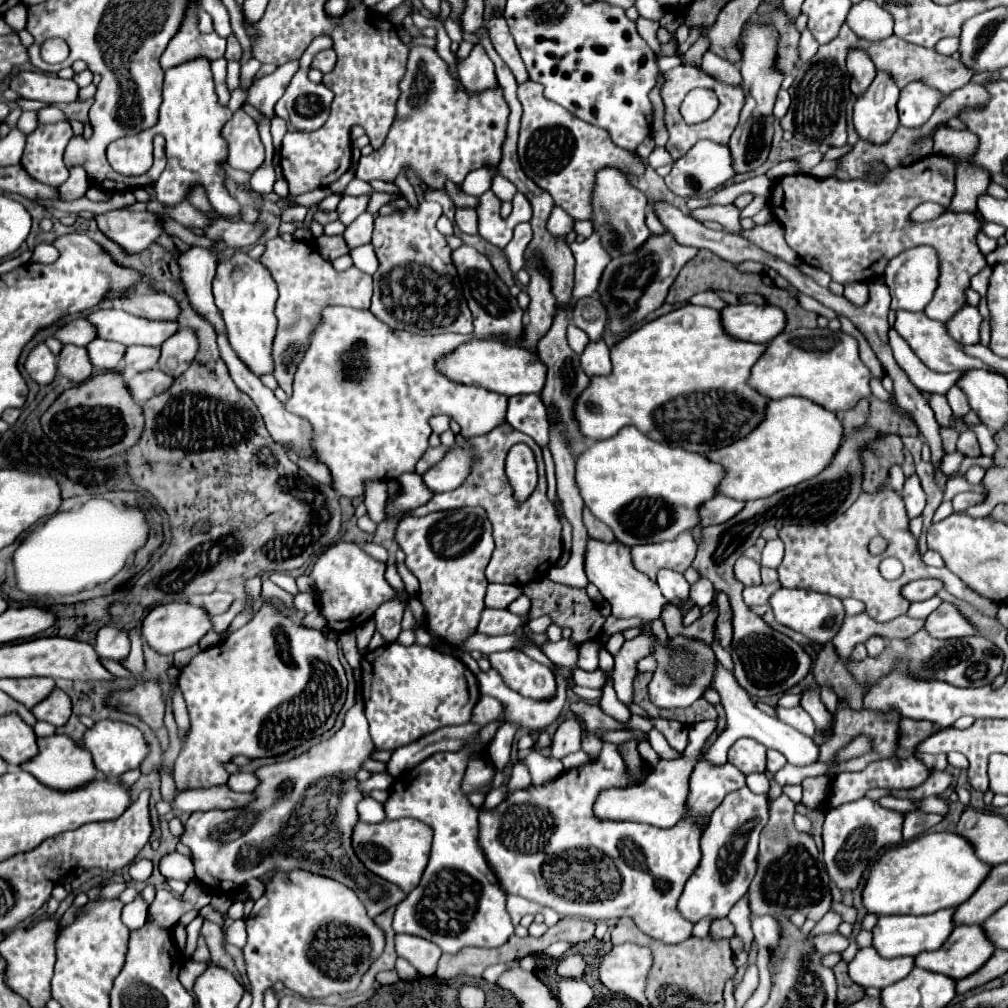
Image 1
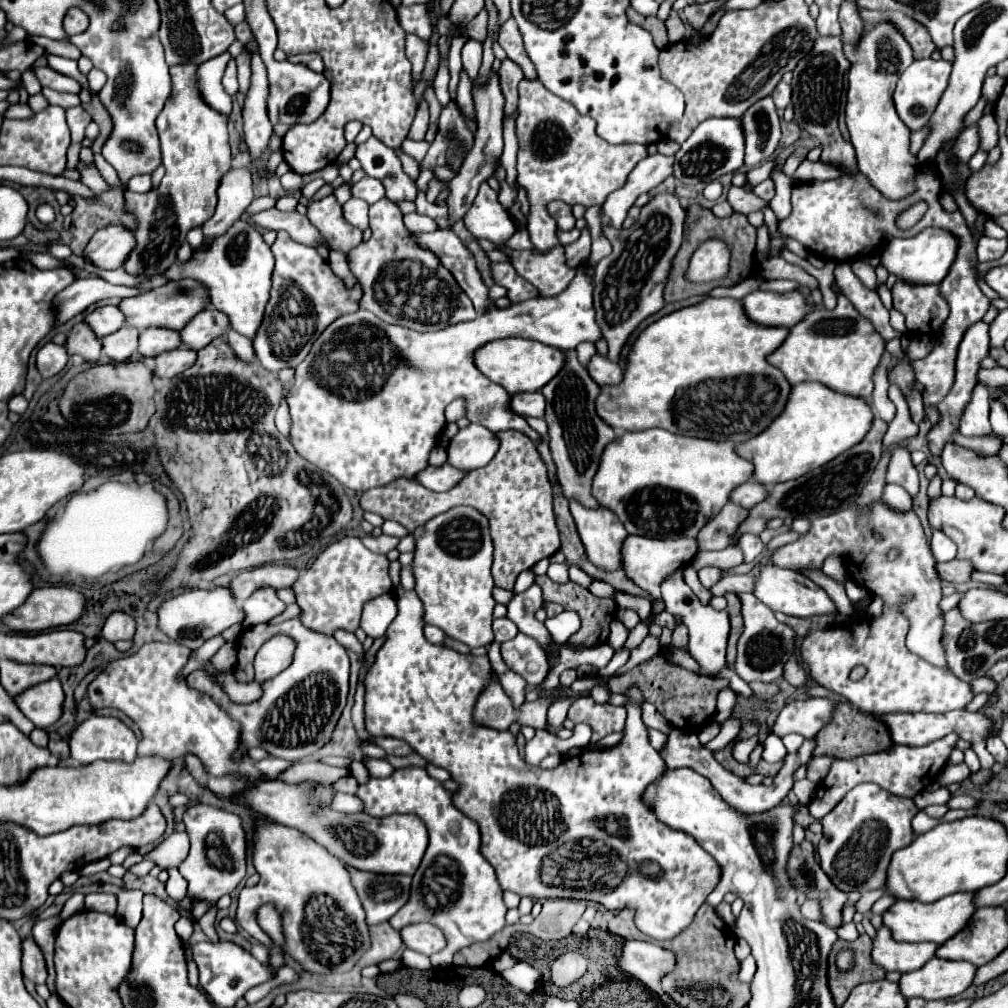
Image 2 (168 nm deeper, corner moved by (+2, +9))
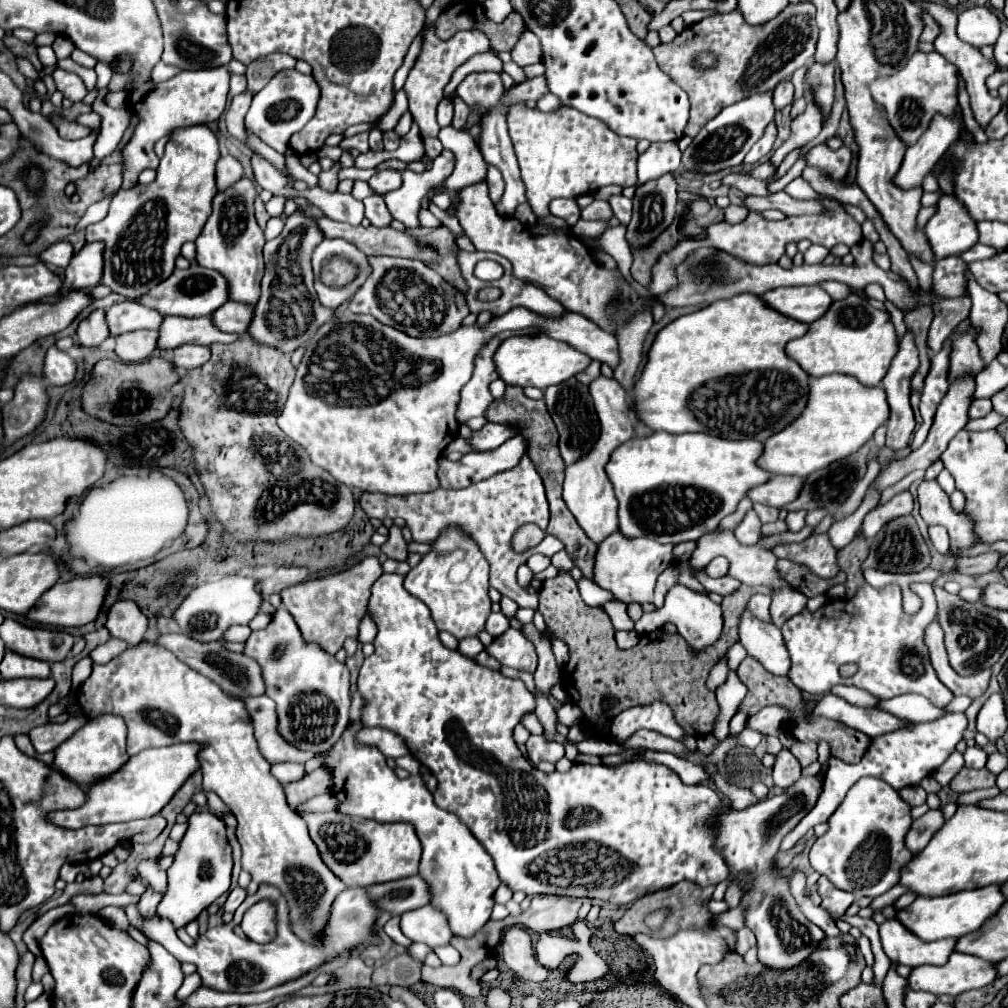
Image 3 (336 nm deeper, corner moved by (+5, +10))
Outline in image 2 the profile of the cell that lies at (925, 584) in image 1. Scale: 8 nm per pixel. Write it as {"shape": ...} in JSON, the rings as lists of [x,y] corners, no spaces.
{"shape":[[[948,561],[948,563],[938,563],[936,571],[940,577],[944,577],[950,583],[966,583],[970,581],[970,575],[974,571],[974,565],[970,565],[970,561]]]}

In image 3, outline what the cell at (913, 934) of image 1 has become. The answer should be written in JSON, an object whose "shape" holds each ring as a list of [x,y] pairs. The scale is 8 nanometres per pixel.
{"shape":[[[993,884],[993,886],[985,886],[977,890],[963,890],[963,892],[947,894],[943,898],[917,896],[915,902],[899,910],[895,918],[923,942],[941,940],[941,938],[961,938],[967,932],[977,930],[989,916],[993,916],[999,910],[1003,902],[1005,902],[1005,896],[999,892],[999,886]]]}

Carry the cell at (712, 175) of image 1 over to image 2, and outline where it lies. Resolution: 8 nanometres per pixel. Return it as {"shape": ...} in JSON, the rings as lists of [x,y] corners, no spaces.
{"shape":[[[712,117],[700,123],[692,135],[682,143],[682,149],[676,153],[674,175],[686,183],[710,183],[726,173],[734,173],[744,165],[744,137],[742,137],[742,121],[736,117]]]}

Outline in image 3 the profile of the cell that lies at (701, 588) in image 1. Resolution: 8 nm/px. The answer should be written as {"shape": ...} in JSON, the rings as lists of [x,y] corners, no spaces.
{"shape":[[[723,556],[713,558],[713,560],[705,566],[705,574],[711,576],[711,578],[721,578],[721,576],[727,574],[727,570],[729,570],[729,560],[723,558]]]}

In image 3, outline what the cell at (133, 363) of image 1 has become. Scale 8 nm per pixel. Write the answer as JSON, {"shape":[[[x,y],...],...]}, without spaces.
{"shape":[[[167,316],[163,318],[159,326],[159,336],[157,336],[157,348],[159,350],[173,350],[181,344],[203,344],[209,346],[213,342],[235,342],[239,336],[237,334],[225,334],[219,332],[211,320],[205,318],[179,318],[179,316]]]}

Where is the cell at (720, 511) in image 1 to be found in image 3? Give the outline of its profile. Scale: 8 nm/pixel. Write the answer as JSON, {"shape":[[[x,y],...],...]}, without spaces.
{"shape":[[[771,476],[765,484],[751,488],[747,492],[747,498],[751,502],[781,508],[795,500],[795,496],[799,494],[799,484],[803,484],[803,478],[799,476]]]}

